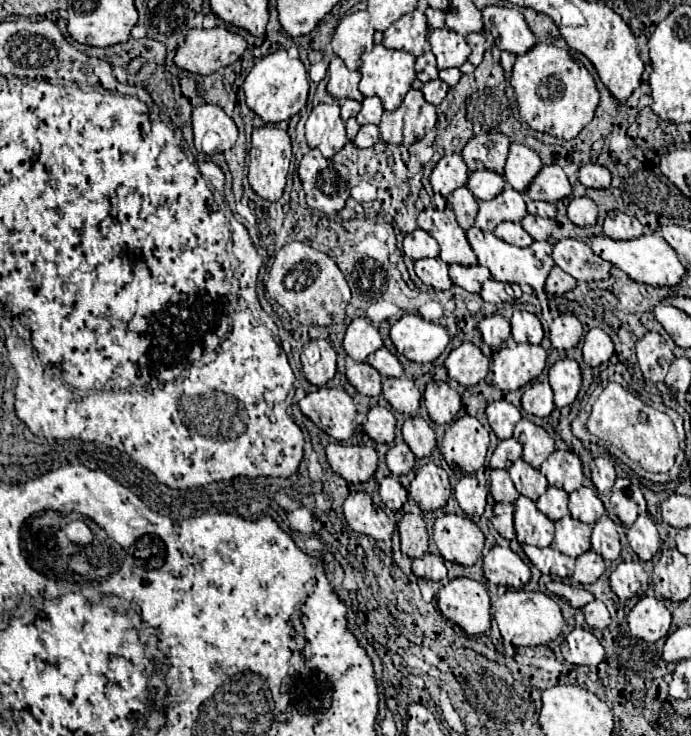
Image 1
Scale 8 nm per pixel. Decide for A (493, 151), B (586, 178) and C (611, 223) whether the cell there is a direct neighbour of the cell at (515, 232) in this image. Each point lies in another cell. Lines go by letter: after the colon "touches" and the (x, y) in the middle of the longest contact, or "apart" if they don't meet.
A: apart
B: apart
C: apart

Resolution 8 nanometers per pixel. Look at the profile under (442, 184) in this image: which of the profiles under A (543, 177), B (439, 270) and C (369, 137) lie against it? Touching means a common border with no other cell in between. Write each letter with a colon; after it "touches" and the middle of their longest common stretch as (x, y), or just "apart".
A: apart
B: apart
C: apart

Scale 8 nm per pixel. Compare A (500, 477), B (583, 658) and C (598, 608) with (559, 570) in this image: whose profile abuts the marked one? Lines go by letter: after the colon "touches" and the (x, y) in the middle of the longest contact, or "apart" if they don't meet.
A: apart
B: apart
C: apart

